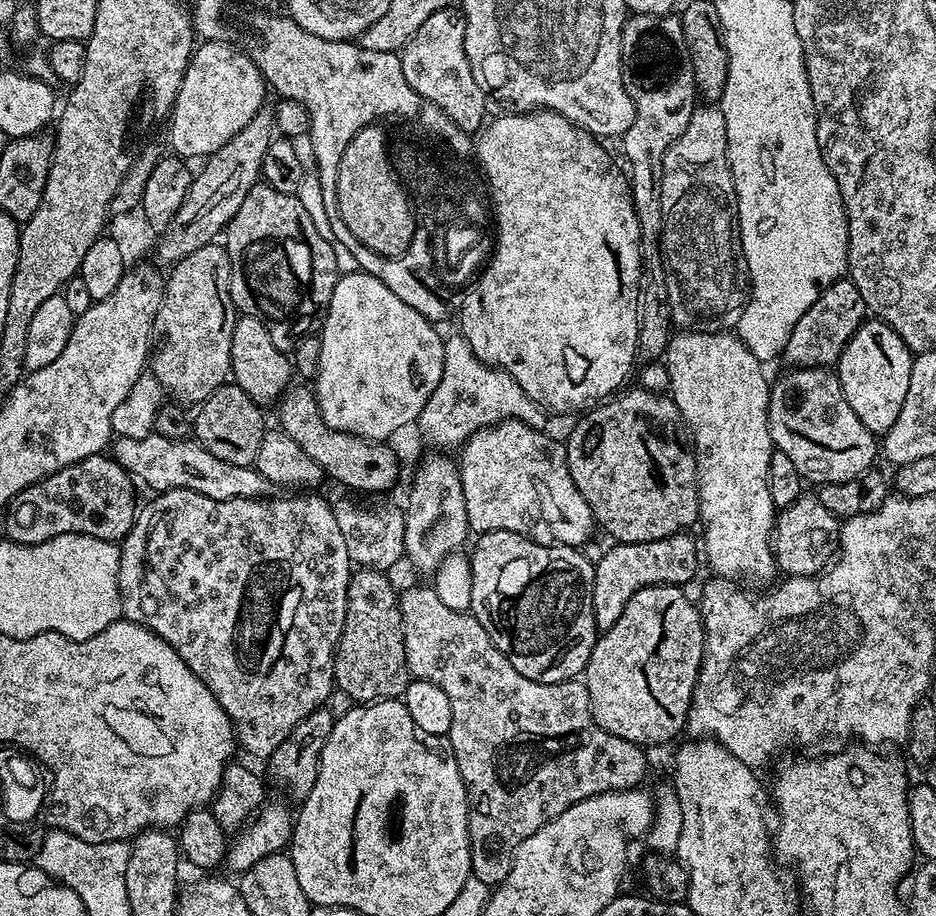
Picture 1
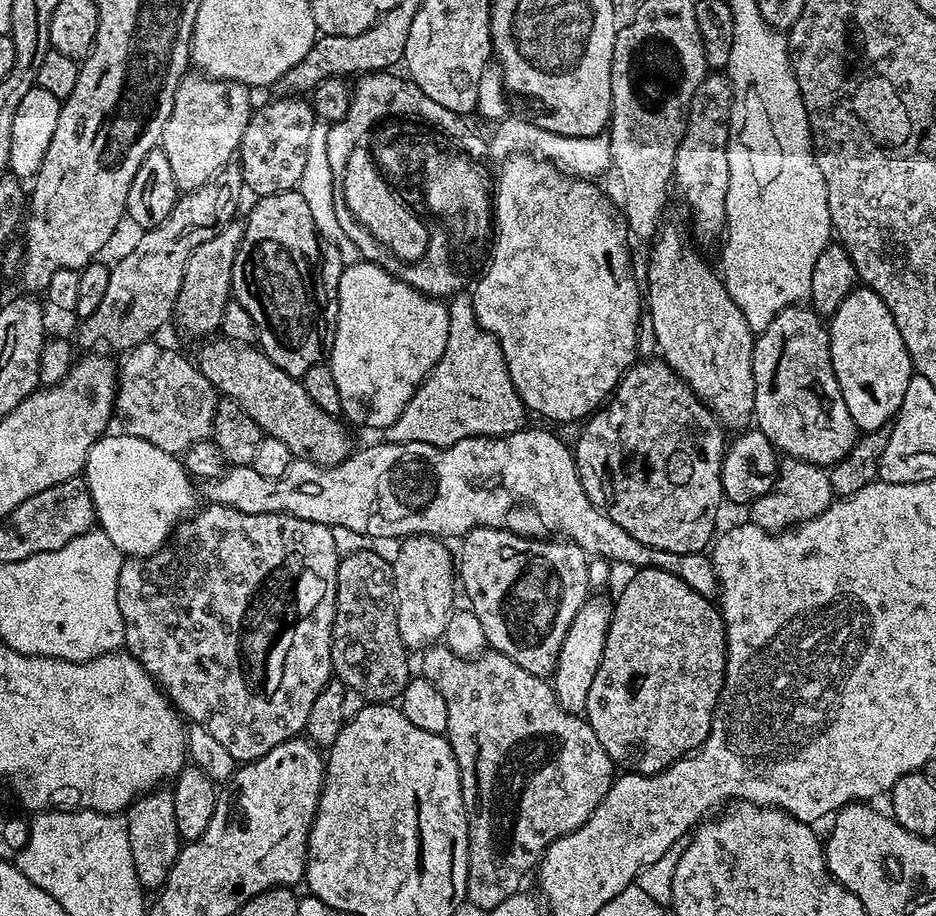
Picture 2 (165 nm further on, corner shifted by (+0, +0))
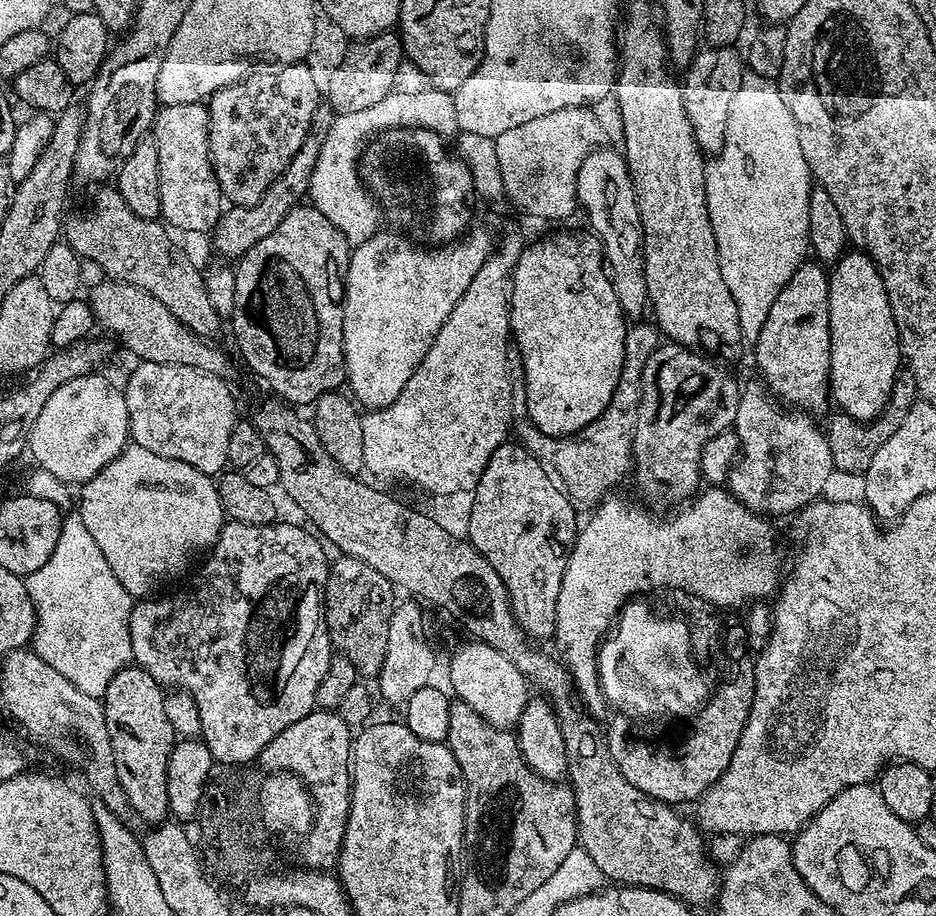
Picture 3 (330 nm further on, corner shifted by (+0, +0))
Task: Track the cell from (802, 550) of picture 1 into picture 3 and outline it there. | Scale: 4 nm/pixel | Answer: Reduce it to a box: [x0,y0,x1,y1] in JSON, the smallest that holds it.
[726,383,834,518]

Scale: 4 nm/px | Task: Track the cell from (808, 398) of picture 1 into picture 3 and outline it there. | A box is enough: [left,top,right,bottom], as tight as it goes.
[754,262,830,414]

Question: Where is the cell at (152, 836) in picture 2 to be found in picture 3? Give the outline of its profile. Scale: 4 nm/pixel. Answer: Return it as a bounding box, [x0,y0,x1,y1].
[102,666,174,826]

